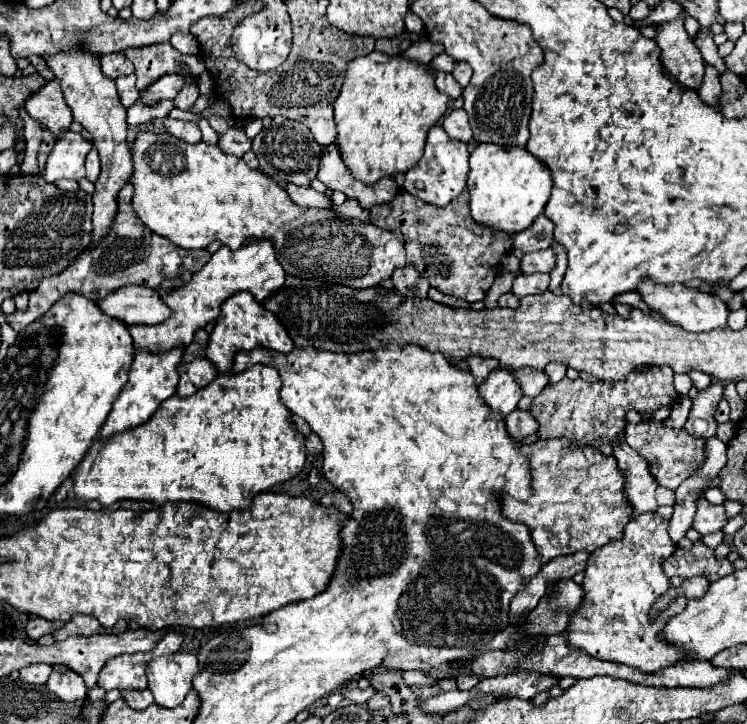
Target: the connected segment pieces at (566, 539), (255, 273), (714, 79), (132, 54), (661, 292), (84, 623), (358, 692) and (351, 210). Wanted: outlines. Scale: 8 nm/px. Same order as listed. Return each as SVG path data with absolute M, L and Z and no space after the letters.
M565 438L537 440L531 446L521 446L521 452L529 456L531 476L533 476L533 496L519 502L511 496L503 496L503 514L513 522L523 522L529 526L535 540L535 548L541 554L541 562L547 564L557 556L569 556L579 550L595 552L597 548L609 544L611 540L621 540L625 524L633 516L633 506L625 500L625 474L619 470L615 456L605 456L587 444L573 444Z
M257 240L239 250L231 252L227 246L221 246L211 260L191 276L189 282L181 284L179 288L167 292L161 300L171 308L171 316L155 326L127 326L129 334L133 336L135 350L145 350L151 354L167 352L173 348L185 348L191 344L193 334L199 328L205 328L207 322L217 320L219 306L237 292L249 292L255 296L257 302L263 302L275 290L279 290L285 282L285 270L277 262L273 244L269 240Z
M713 66L705 68L705 76L701 86L697 88L697 94L701 96L701 100L709 106L719 106L719 96L721 96L721 84L719 84L719 72Z
M161 42L155 46L147 46L147 48L127 48L121 54L125 54L133 62L139 90L147 88L163 74L177 72L177 64L181 62L187 64L193 74L201 74L205 70L205 64L199 56L181 54L169 42Z
M641 280L641 288L637 288L637 292L641 294L641 300L651 310L655 310L663 320L667 320L669 324L677 324L677 326L685 328L687 332L709 332L709 330L727 326L729 310L725 306L725 302L717 296L703 294L701 290L693 290L683 284L661 286L661 284L653 284L651 280Z
M77 614L67 624L63 624L59 630L55 630L53 638L57 642L61 642L61 640L65 640L69 636L91 636L95 632L103 632L103 626L99 624L99 620L95 616Z
M341 688L341 696L343 698L347 698L347 700L351 700L351 702L357 702L357 704L363 704L363 702L367 702L371 696L375 694L375 688L367 688L367 690L361 690L361 688Z
M347 200L345 204L341 206L333 206L333 210L339 214L339 216L347 216L347 218L359 218L363 222L369 222L369 210L361 208L357 204L357 200Z

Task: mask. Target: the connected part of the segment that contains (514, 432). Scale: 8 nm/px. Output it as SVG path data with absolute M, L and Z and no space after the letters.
M519 408L513 410L505 418L505 424L507 424L507 432L511 434L513 440L521 440L521 438L537 432L537 420L529 412L519 410Z

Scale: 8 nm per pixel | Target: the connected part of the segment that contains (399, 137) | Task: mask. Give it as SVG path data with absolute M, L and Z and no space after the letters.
M377 50L351 60L333 108L337 122L335 142L353 176L373 184L379 178L413 168L421 160L429 128L445 114L447 100L435 88L435 70L425 64Z

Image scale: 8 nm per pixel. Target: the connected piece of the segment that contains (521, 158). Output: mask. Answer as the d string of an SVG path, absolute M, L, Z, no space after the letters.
M479 144L469 158L467 188L471 192L471 218L487 228L517 234L543 214L551 192L549 170L523 148L501 148L497 144Z

